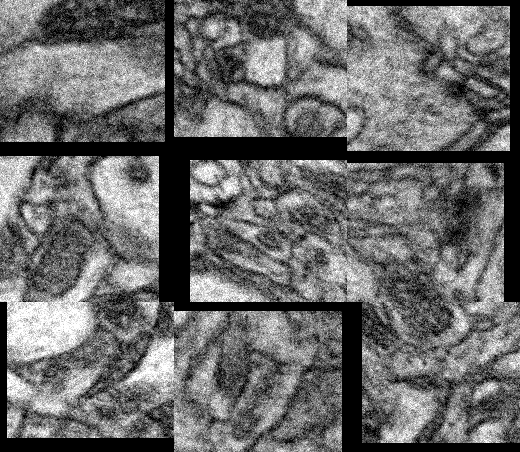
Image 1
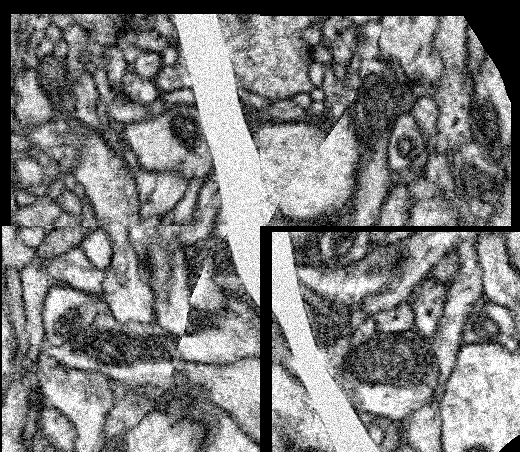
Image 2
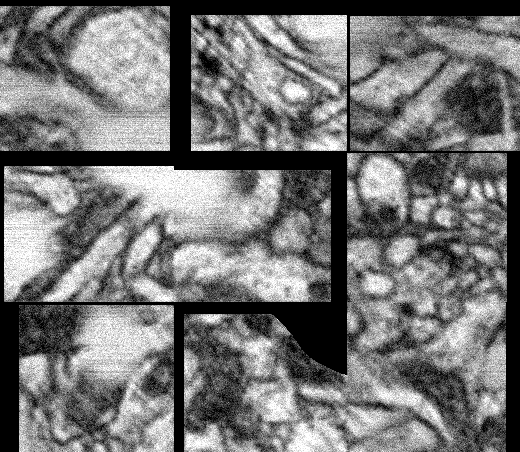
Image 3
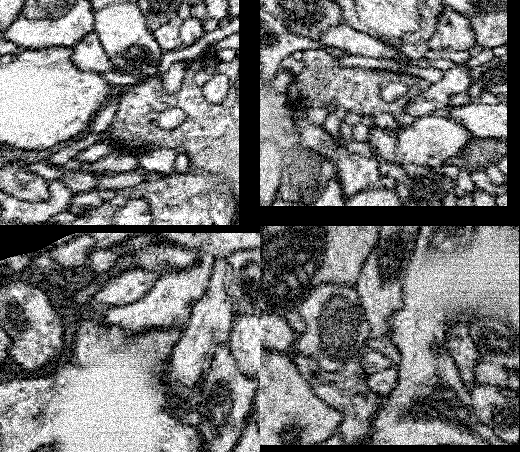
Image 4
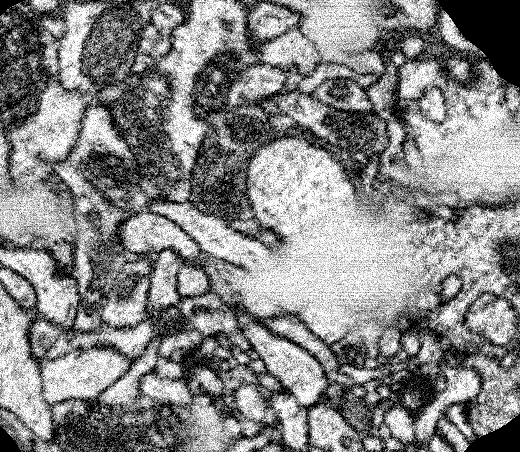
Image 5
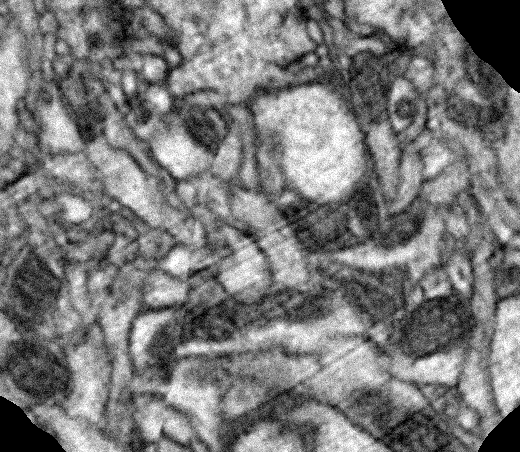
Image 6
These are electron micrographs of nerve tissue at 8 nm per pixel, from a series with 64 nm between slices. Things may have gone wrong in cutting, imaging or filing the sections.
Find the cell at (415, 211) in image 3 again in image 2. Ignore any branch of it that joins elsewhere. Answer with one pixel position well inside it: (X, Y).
(144, 93)

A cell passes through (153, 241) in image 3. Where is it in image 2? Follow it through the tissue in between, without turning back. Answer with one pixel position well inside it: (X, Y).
(97, 249)

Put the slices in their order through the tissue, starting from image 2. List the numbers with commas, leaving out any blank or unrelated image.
2, 6, 5, 1, 4, 3

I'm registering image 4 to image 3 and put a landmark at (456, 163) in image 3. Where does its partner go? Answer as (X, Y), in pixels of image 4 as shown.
(457, 168)

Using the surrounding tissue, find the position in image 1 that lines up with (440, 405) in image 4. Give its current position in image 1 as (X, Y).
(379, 415)

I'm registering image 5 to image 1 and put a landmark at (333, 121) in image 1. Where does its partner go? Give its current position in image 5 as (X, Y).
(227, 272)

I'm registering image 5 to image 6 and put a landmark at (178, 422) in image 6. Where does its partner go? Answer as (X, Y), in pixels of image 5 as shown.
(20, 280)

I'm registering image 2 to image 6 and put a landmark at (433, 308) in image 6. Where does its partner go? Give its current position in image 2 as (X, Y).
(385, 341)

